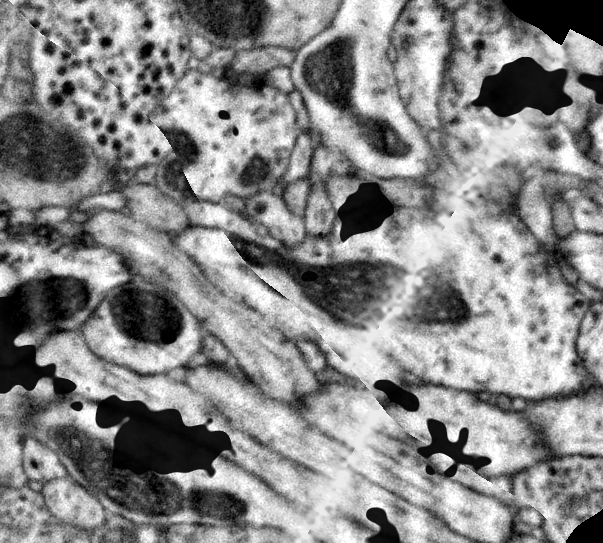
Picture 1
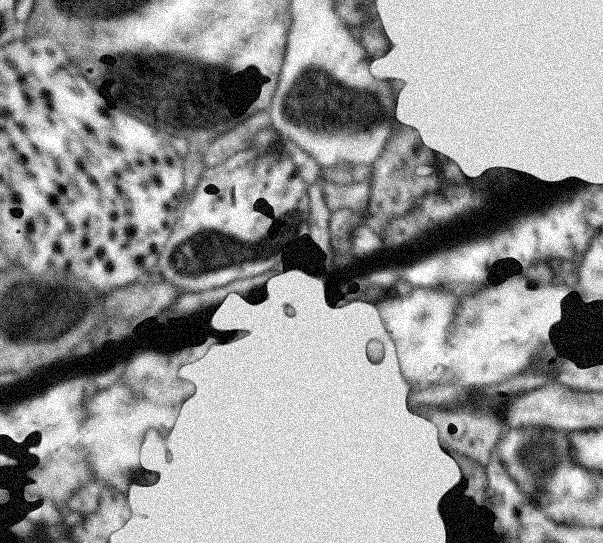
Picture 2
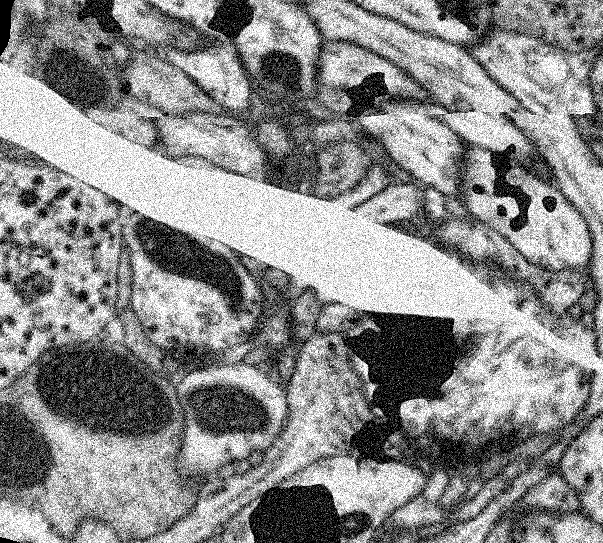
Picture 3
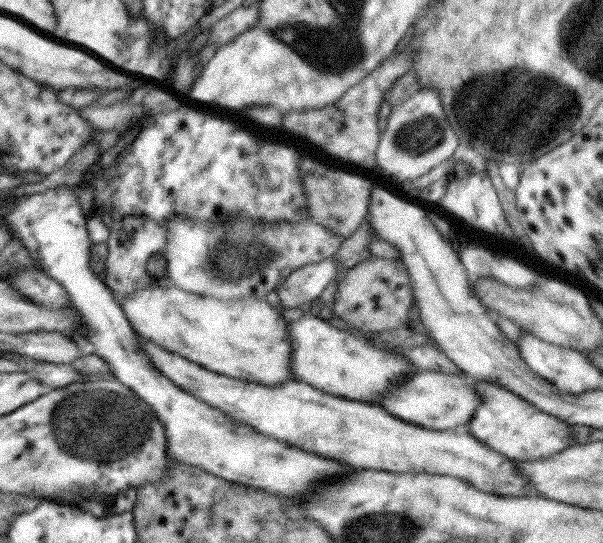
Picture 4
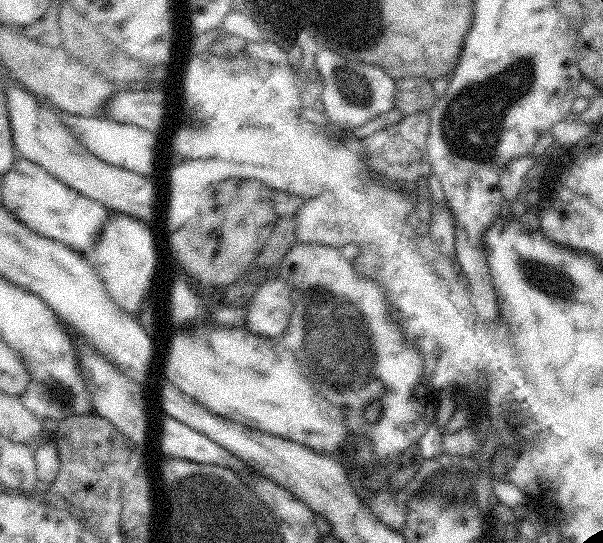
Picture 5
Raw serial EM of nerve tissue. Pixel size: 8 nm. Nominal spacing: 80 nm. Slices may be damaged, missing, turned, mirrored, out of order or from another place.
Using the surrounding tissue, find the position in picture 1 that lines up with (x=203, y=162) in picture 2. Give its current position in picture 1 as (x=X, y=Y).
(x=209, y=67)

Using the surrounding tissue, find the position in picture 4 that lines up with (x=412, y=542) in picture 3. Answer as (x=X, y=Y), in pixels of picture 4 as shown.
(x=208, y=10)

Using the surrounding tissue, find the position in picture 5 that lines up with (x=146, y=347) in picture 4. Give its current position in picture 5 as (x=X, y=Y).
(x=296, y=464)

